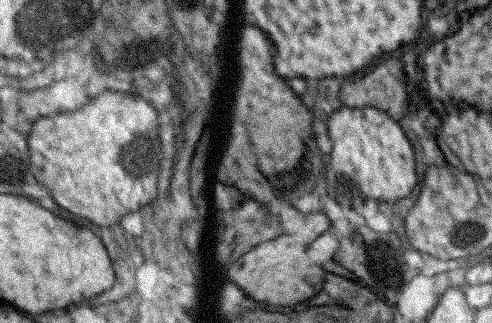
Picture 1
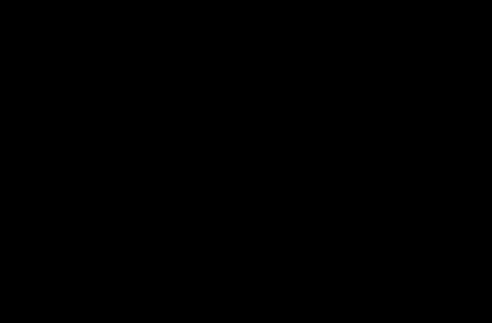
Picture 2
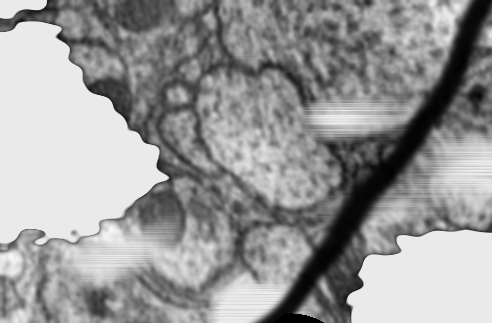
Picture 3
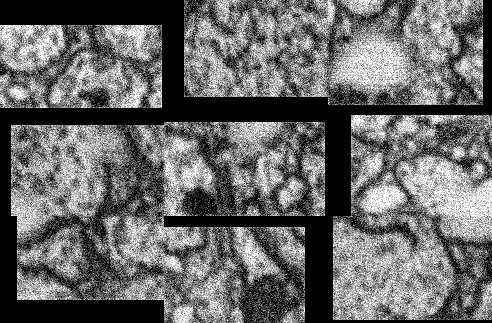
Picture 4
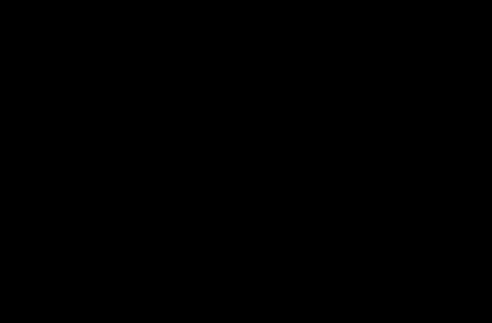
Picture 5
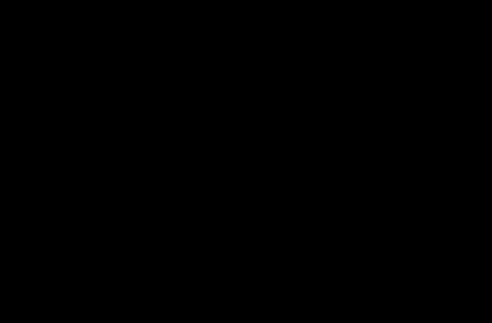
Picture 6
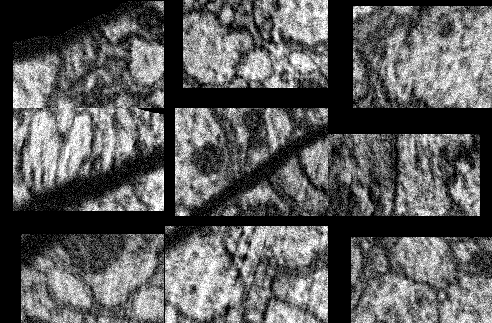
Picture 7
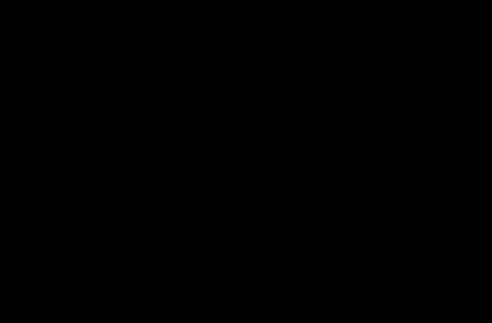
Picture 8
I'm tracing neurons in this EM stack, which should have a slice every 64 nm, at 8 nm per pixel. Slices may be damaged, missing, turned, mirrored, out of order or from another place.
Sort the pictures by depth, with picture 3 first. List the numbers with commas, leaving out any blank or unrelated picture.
3, 1, 4, 7

